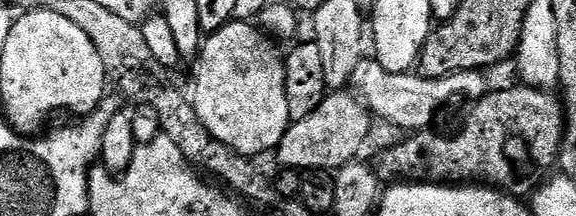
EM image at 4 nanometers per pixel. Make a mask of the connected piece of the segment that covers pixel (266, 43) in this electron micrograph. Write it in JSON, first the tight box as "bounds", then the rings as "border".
{"bounds":[192,20,292,156],"border":[[[232,20],[220,30],[209,33],[198,50],[200,63],[196,66],[197,95],[192,98],[196,115],[216,141],[245,156],[264,154],[267,150],[268,153],[275,151],[292,122],[286,100],[284,58],[276,51],[275,45],[277,43],[251,21]]]}

